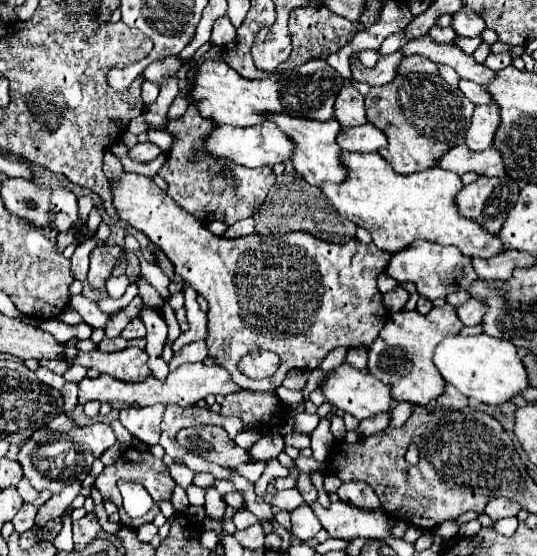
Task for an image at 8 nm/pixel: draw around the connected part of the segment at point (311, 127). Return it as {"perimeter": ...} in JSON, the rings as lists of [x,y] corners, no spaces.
{"perimeter":[[[269,114],[267,120],[275,122],[279,128],[285,128],[285,132],[289,132],[293,140],[297,140],[297,154],[293,154],[293,166],[309,184],[321,186],[325,182],[335,182],[335,184],[345,182],[345,178],[349,176],[349,168],[341,162],[341,150],[335,140],[337,134],[341,132],[341,126],[335,118],[319,122],[309,118],[295,118],[289,114]]]}

